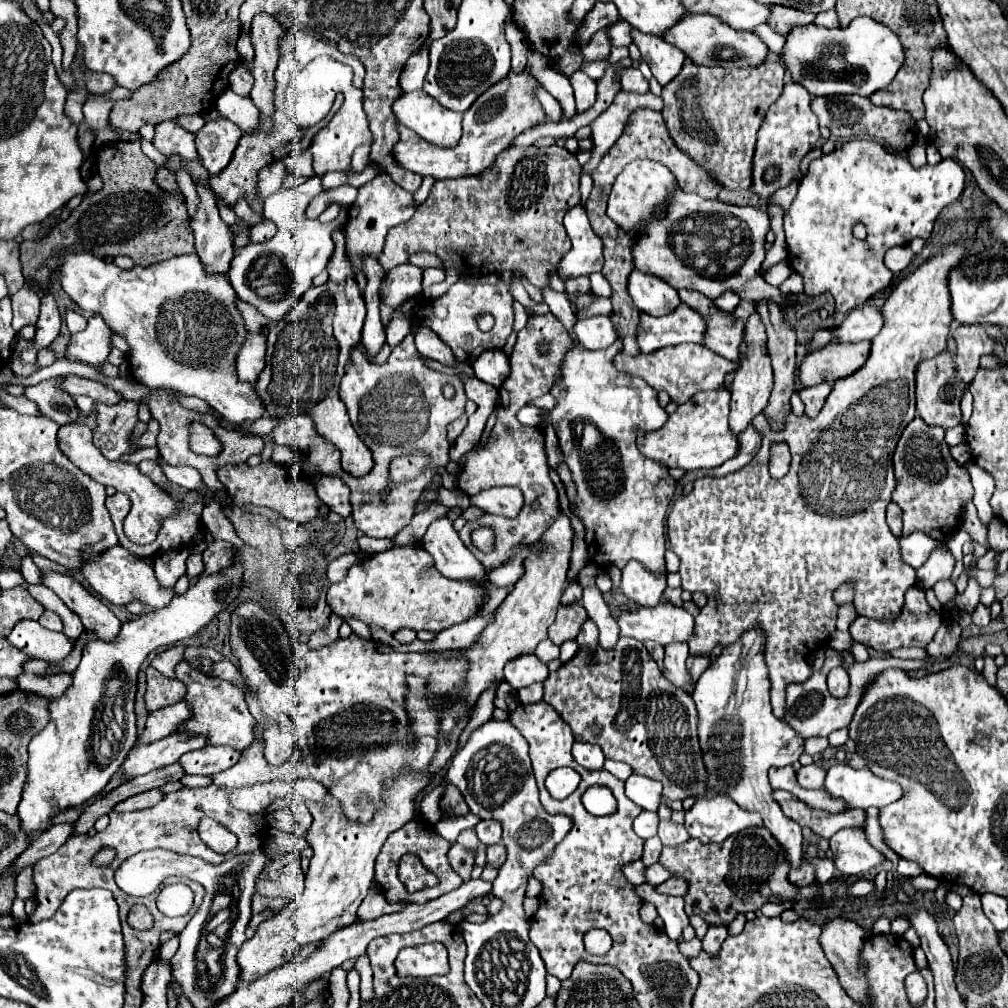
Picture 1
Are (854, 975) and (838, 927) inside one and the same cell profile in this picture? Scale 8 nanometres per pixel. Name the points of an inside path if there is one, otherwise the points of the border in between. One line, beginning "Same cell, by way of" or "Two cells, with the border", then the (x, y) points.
Same cell, by way of (843, 951)

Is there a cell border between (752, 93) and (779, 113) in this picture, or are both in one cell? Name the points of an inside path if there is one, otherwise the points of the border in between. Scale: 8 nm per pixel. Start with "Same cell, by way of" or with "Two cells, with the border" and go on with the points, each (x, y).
Two cells, with the border (749, 187), (752, 179), (752, 160), (758, 130), (762, 126), (762, 122), (764, 122), (764, 118), (772, 104), (782, 95), (787, 77)

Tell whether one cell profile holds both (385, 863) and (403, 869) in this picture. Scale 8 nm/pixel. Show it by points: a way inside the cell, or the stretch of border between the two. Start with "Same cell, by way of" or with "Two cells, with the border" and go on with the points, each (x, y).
Two cells, with the border (431, 872), (427, 870), (422, 860), (415, 856), (415, 854), (404, 854), (397, 871)

